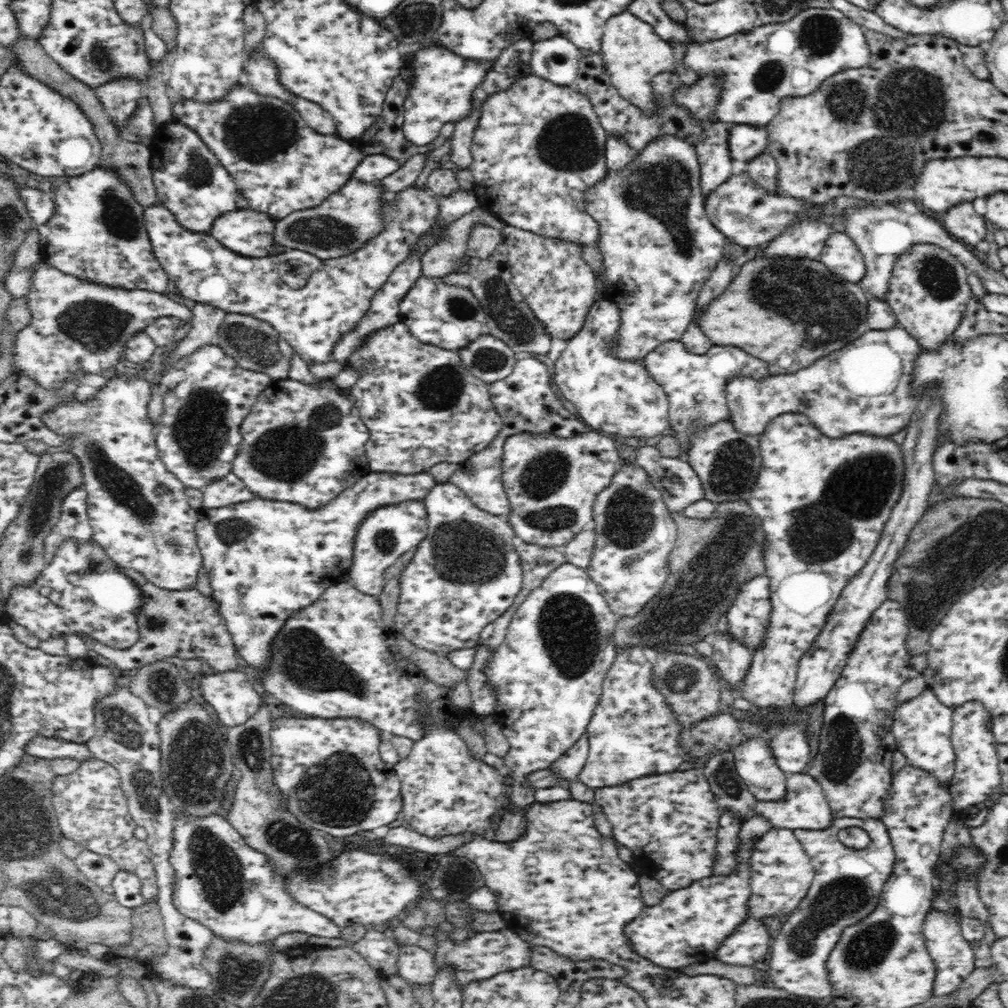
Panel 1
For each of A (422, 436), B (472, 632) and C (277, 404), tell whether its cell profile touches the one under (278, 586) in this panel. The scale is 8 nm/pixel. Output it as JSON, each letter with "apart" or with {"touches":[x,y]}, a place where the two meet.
{"A":{"touches":[398,473]},"B":{"touches":[429,491]},"C":{"touches":[309,507]}}

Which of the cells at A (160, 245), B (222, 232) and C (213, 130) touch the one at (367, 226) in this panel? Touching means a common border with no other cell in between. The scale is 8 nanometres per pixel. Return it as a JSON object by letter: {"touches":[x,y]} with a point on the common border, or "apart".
{"A":{"touches":[356,248]},"B":{"touches":[274,231]},"C":{"touches":[317,205]}}

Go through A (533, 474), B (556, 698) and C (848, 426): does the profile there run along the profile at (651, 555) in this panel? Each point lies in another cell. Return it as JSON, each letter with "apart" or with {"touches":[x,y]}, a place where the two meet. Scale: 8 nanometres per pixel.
{"A":{"touches":[599,493]},"B":{"touches":[600,593]},"C":"apart"}

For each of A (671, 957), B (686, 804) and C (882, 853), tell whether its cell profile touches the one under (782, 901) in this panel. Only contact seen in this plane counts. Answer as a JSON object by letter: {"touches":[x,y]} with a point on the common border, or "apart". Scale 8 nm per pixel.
{"A":{"touches":[750,869]},"B":"apart","C":{"touches":[811,866]}}

